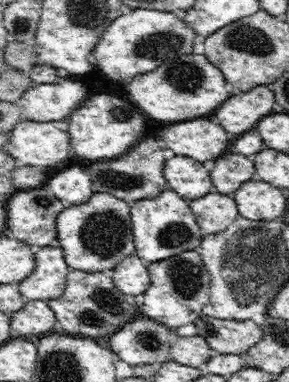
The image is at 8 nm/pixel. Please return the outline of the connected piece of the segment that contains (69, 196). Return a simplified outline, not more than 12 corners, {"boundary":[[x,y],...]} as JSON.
{"boundary":[[79,166],[50,174],[46,183],[64,208],[94,193]]}

